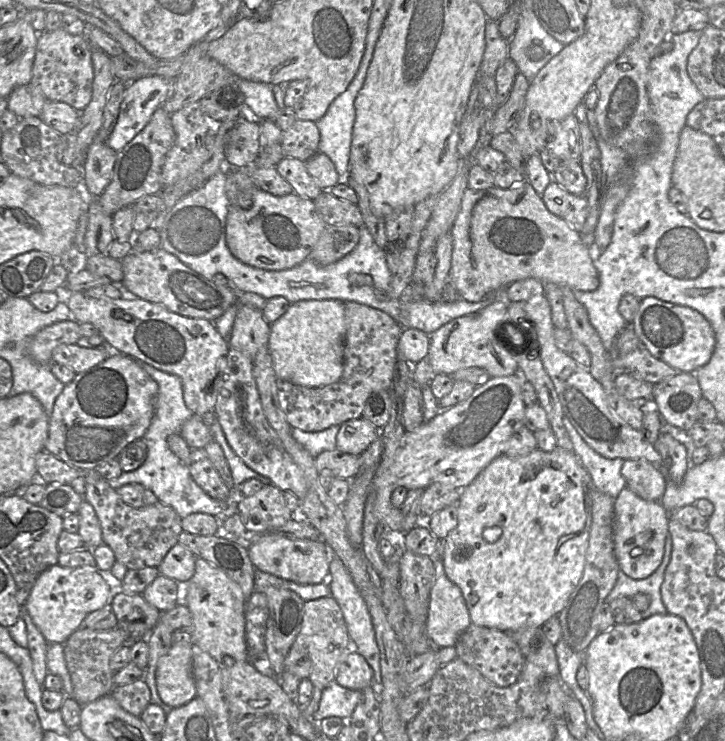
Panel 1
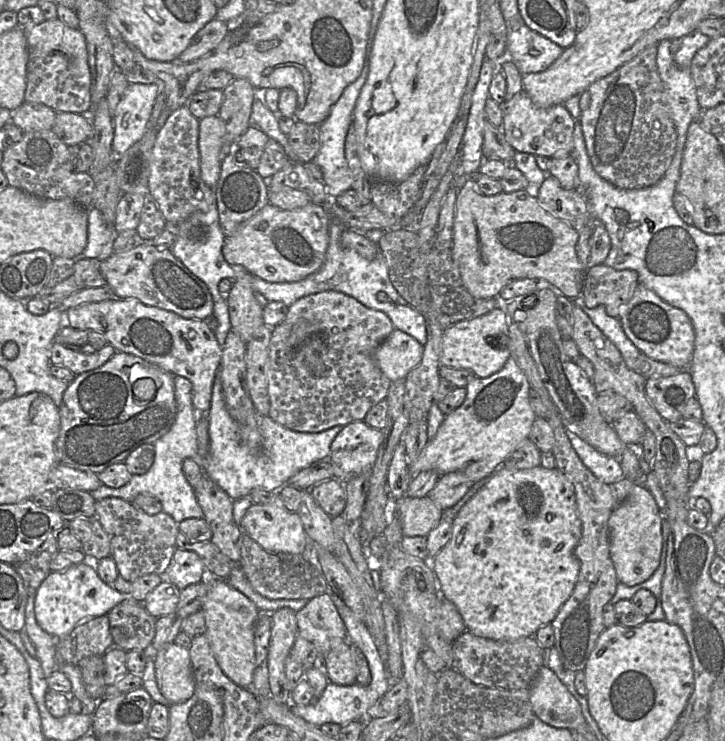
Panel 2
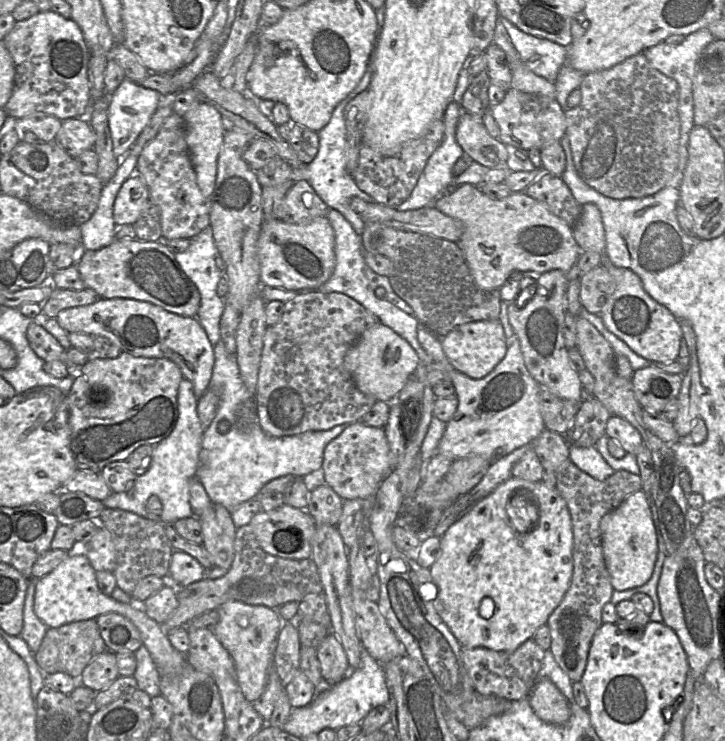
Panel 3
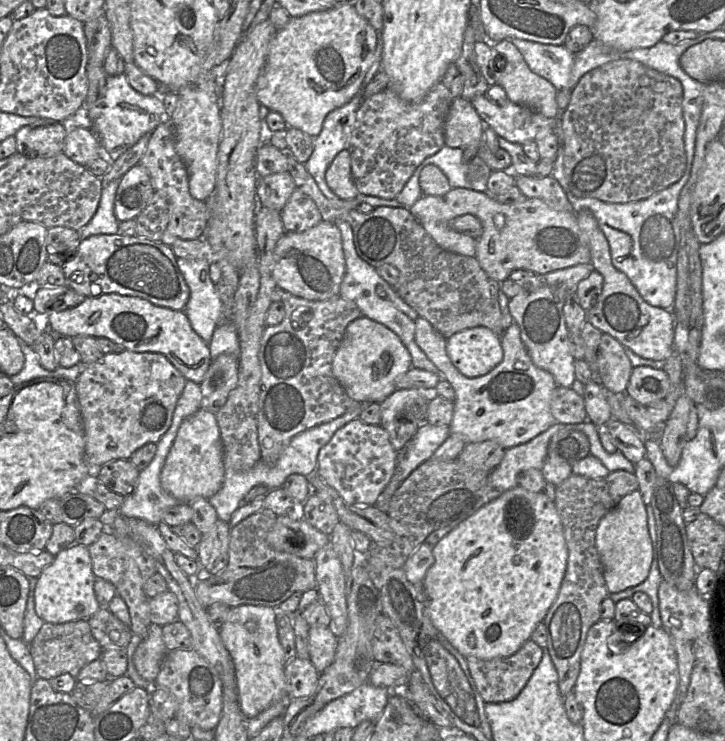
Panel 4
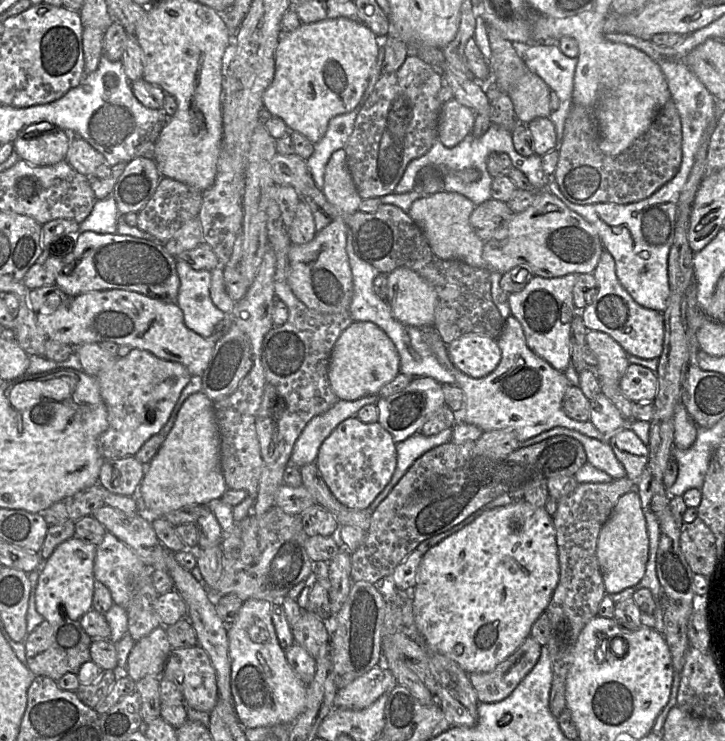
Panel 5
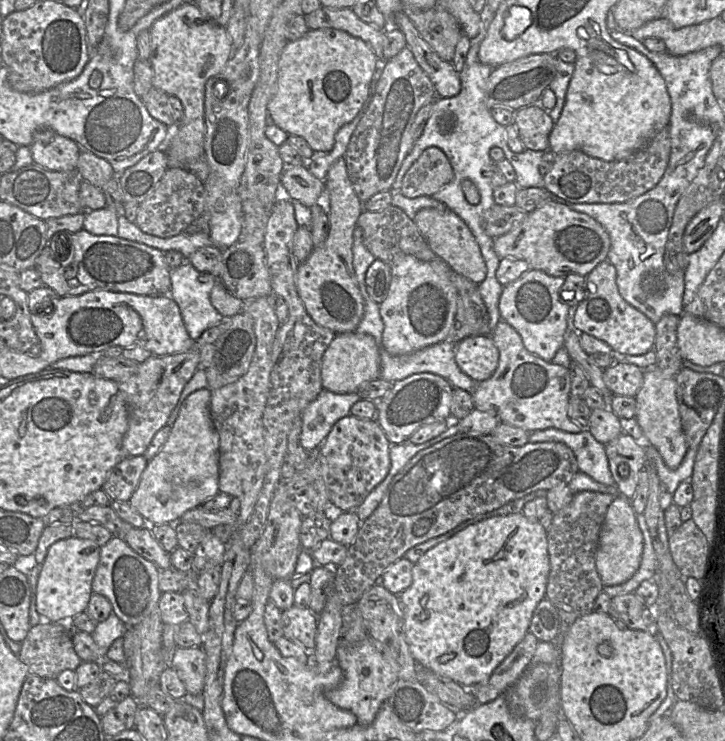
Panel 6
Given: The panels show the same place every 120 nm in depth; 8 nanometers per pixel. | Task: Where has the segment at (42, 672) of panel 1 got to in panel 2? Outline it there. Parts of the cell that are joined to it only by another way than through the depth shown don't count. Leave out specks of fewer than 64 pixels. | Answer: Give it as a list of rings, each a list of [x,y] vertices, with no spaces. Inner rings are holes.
[[[30,595],[26,600],[24,630],[36,648],[36,659],[40,662],[47,679],[56,669],[56,638],[44,631],[36,621],[34,611],[35,596]]]

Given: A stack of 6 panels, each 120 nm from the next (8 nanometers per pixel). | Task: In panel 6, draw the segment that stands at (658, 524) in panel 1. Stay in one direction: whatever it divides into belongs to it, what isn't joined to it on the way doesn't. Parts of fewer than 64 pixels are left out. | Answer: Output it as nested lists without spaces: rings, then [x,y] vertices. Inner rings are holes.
[[[623,495],[616,496],[607,509],[596,552],[596,569],[604,586],[622,584],[637,572],[641,564],[643,544],[643,534],[631,501]]]

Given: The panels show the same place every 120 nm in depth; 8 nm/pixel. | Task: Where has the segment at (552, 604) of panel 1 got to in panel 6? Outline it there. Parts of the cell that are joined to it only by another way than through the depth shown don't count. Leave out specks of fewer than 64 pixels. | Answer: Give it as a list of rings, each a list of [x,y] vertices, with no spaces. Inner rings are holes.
[[[522,513],[477,522],[430,548],[414,563],[411,585],[398,595],[413,658],[465,687],[486,681],[528,632],[536,606],[546,597],[549,572],[547,530]]]

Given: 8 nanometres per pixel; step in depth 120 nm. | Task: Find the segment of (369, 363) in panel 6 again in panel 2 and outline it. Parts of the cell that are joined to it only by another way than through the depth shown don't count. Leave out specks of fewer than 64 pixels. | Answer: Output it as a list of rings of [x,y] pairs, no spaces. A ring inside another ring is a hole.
[[[395,329],[378,347],[375,359],[383,374],[394,382],[404,380],[420,364],[423,351],[424,346],[416,339]]]

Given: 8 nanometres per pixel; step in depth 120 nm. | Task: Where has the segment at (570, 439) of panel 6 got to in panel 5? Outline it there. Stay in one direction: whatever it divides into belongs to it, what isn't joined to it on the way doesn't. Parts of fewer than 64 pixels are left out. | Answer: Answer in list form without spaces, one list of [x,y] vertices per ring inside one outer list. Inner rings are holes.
[[[554,427],[540,433],[539,435],[520,442],[520,447],[529,446],[541,442],[549,437],[559,435],[570,436],[578,440],[585,449],[587,462],[593,465],[595,468],[606,472],[614,480],[626,477],[626,471],[623,465],[619,462],[607,441],[591,438],[569,428]]]

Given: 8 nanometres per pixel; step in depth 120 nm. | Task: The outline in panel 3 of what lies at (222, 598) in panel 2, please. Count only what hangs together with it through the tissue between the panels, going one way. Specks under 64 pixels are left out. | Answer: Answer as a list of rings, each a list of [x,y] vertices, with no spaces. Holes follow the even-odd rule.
[[[230,600],[218,609],[219,622],[213,632],[232,657],[244,697],[254,703],[263,693],[274,663],[274,653],[283,620],[276,609]]]

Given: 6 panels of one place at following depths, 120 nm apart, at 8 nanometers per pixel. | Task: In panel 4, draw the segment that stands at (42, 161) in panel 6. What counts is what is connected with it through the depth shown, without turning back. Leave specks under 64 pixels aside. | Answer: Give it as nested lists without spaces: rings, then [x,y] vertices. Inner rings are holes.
[[[39,118],[16,132],[16,152],[30,158],[49,158],[63,153],[68,129],[69,126],[61,122]]]

